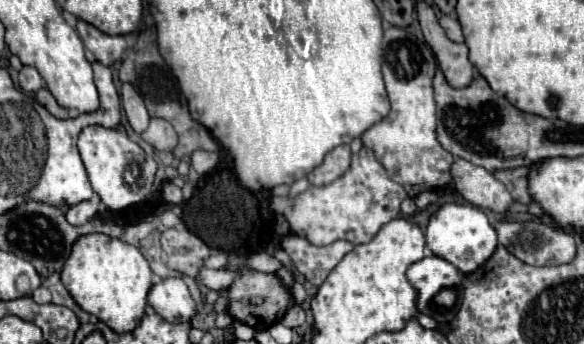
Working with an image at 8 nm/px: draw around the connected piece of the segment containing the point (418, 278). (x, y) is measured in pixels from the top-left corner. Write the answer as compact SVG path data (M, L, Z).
M436 255L424 257L408 267L406 279L416 289L416 295L418 295L416 307L420 313L434 317L438 323L450 323L454 319L454 313L458 313L458 305L460 305L460 293L458 293L458 301L450 309L434 303L434 297L442 289L460 287L462 273L452 263Z

